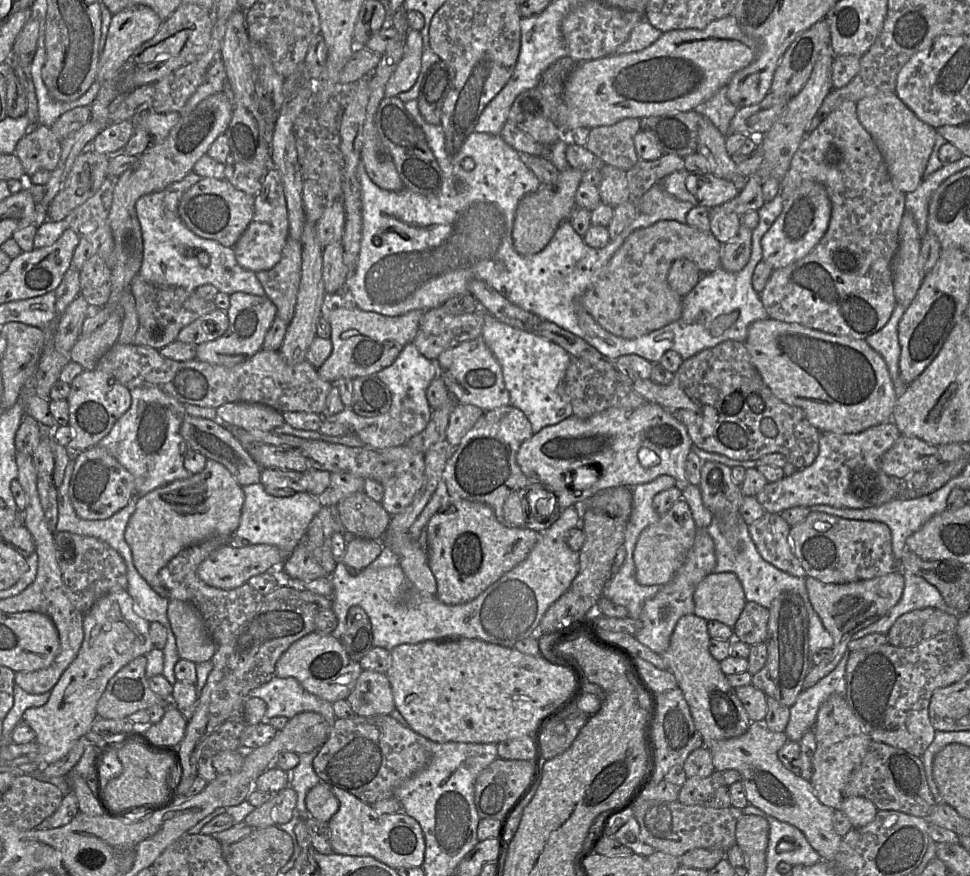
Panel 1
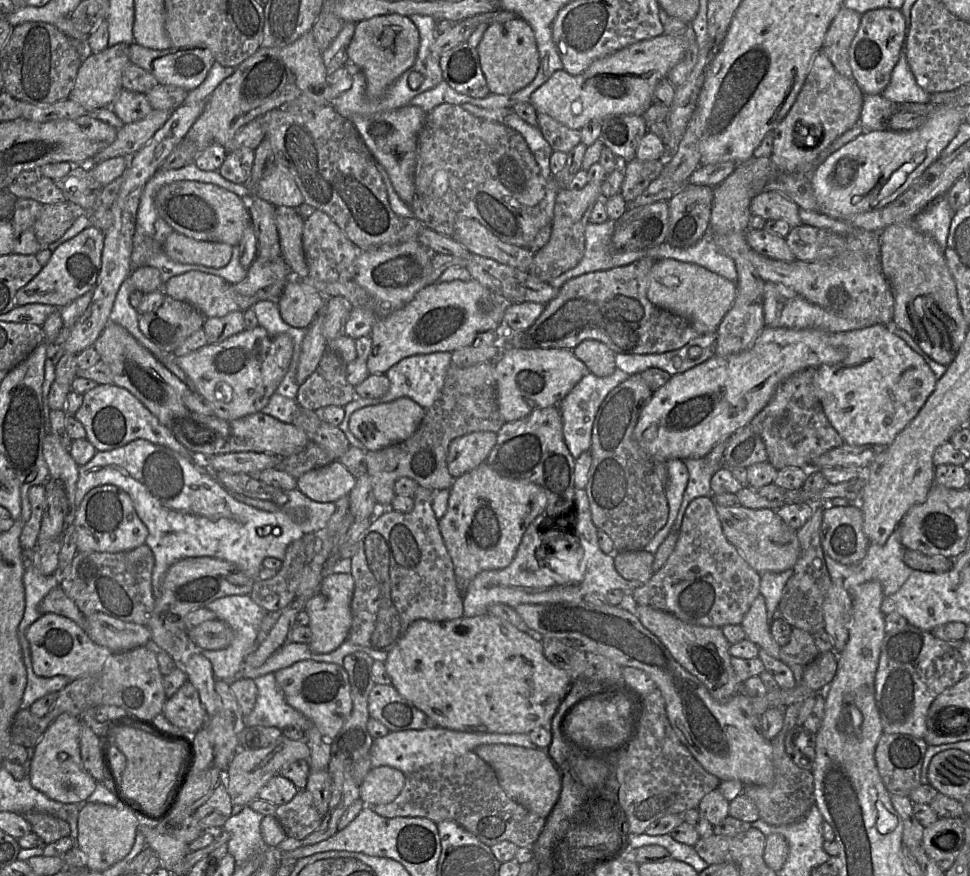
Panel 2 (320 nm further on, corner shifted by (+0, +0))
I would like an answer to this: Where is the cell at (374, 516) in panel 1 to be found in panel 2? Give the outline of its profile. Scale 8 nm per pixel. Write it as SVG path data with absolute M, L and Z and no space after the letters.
M494 361L482 362L459 368L450 364L442 392L434 404L426 409L417 430L406 440L379 451L366 452L367 474L370 476L373 493L381 509L389 508L396 496L394 484L401 477L417 482L432 491L450 489L455 478L447 466L451 442L460 436L478 431L497 433L506 421L499 411Z

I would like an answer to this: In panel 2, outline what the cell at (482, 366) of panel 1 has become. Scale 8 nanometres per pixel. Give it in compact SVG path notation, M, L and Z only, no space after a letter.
M504 347L494 361L499 411L506 422L522 419L535 410L558 406L574 386L589 373L587 366L569 349Z

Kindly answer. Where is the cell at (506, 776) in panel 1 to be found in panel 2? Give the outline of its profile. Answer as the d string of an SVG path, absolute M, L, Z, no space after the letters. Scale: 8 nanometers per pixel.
M475 751L467 752L464 755L455 757L453 760L432 764L405 775L404 787L392 802L385 805L371 806L380 816L385 818L425 817L436 824L444 820L452 820L474 834L489 847L507 840L513 842L518 847L531 848L544 828L546 818L529 811L510 798L500 786L494 770Z

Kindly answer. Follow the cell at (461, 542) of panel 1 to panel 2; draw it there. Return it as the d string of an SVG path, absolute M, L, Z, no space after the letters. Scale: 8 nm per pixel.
M486 462L454 480L439 529L463 595L479 573L504 569L512 563L525 531L538 516L544 515L547 502L542 487L502 476Z

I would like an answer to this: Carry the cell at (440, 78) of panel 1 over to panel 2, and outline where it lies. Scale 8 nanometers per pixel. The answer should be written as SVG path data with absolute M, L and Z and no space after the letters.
M463 42L444 53L439 64L443 80L457 92L473 98L490 94L477 48Z

